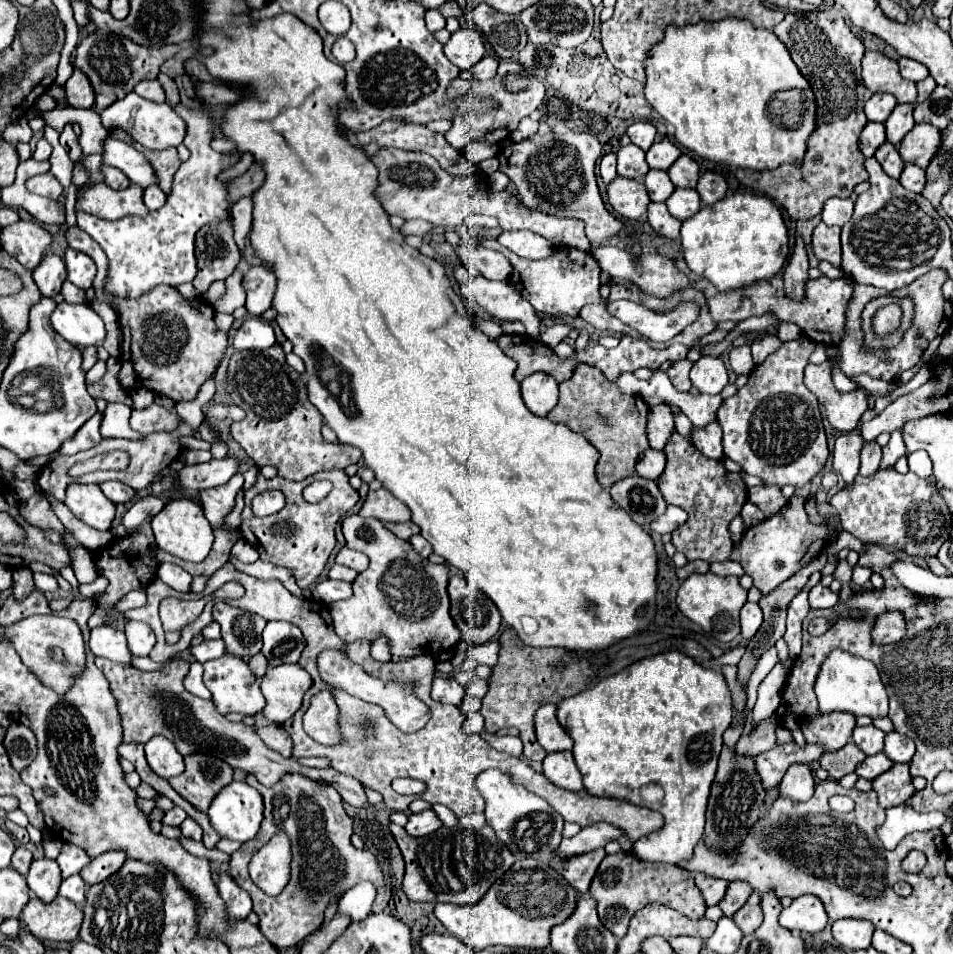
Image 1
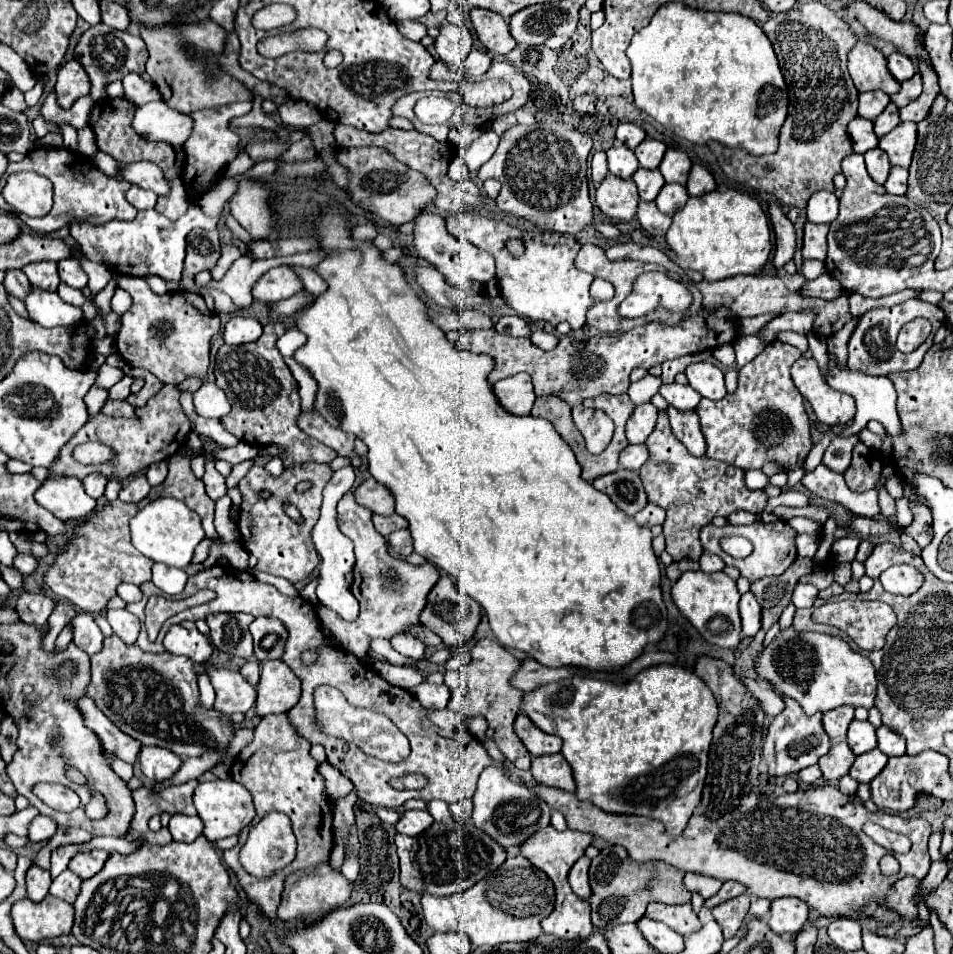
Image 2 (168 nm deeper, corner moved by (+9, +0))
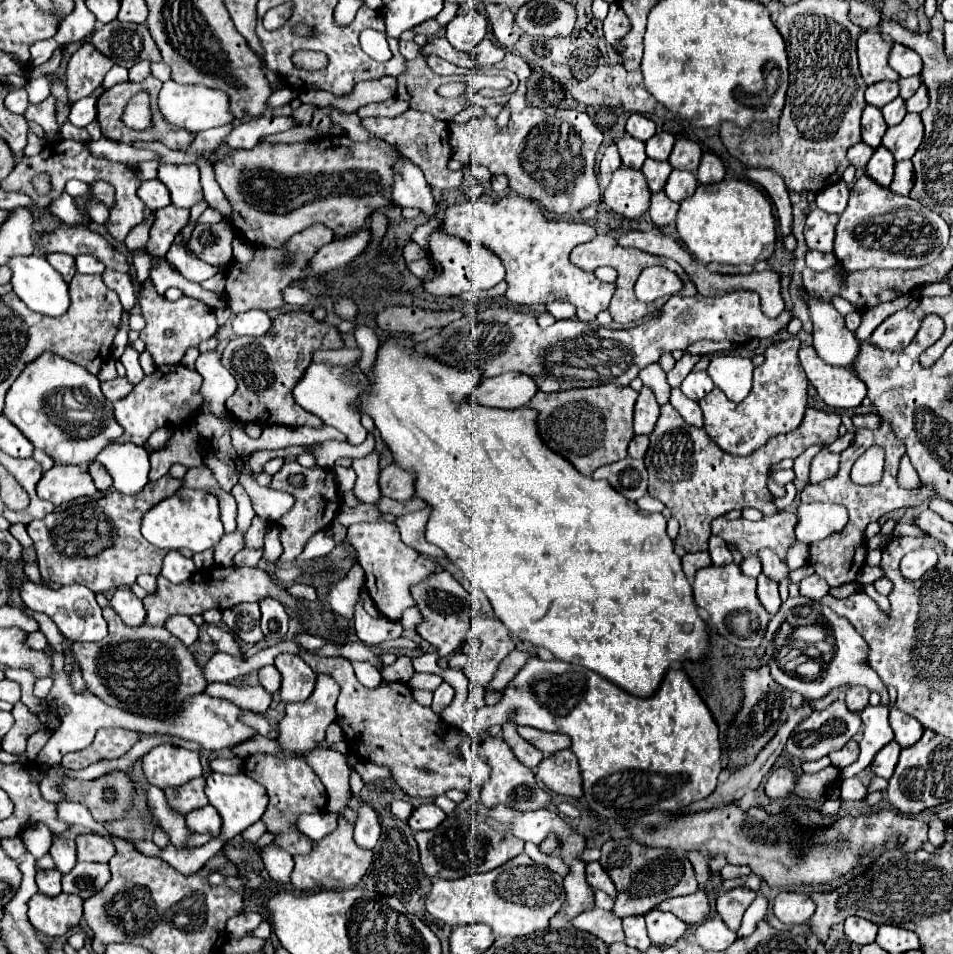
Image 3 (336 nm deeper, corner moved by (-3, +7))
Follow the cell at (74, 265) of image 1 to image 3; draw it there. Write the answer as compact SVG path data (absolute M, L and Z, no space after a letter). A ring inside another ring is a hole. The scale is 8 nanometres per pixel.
M90 254L76 256L76 270L78 270L80 274L102 274L104 268L106 268L106 266L104 266L98 258L94 258L94 256L90 256Z

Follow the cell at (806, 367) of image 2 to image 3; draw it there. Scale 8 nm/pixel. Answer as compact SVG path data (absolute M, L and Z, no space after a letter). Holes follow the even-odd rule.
M812 346L800 350L802 368L818 396L832 408L856 408L866 396L866 384L848 368L836 368L818 358Z

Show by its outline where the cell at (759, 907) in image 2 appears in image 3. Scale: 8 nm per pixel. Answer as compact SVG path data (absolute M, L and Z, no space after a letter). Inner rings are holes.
M758 896L758 898L750 904L750 908L746 910L744 920L742 920L740 928L738 928L738 936L742 938L742 936L752 934L754 928L756 928L756 924L758 924L758 920L762 920L762 918L766 916L766 910L768 910L768 900L766 900L764 896Z

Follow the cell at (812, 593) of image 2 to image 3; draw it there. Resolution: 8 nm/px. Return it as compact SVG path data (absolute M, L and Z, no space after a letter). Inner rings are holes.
M812 574L812 576L806 576L804 580L800 580L800 594L806 596L806 598L812 598L812 600L820 600L822 596L828 594L828 584L824 578Z

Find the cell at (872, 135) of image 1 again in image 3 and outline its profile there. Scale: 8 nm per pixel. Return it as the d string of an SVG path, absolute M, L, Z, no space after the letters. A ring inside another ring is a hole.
M866 106L862 110L862 140L872 146L872 148L878 148L880 146L880 140L886 132L886 122L882 118L882 112L880 108L876 106Z

